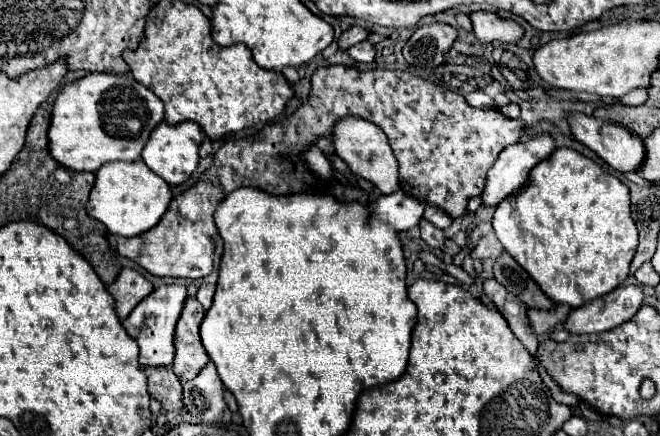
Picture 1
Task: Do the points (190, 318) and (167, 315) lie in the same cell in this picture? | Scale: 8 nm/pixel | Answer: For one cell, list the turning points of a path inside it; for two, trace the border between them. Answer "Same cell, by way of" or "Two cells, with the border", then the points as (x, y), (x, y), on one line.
Two cells, with the border (172, 365), (175, 354), (175, 329), (177, 326), (177, 321), (181, 316), (183, 307), (185, 306), (188, 297)

